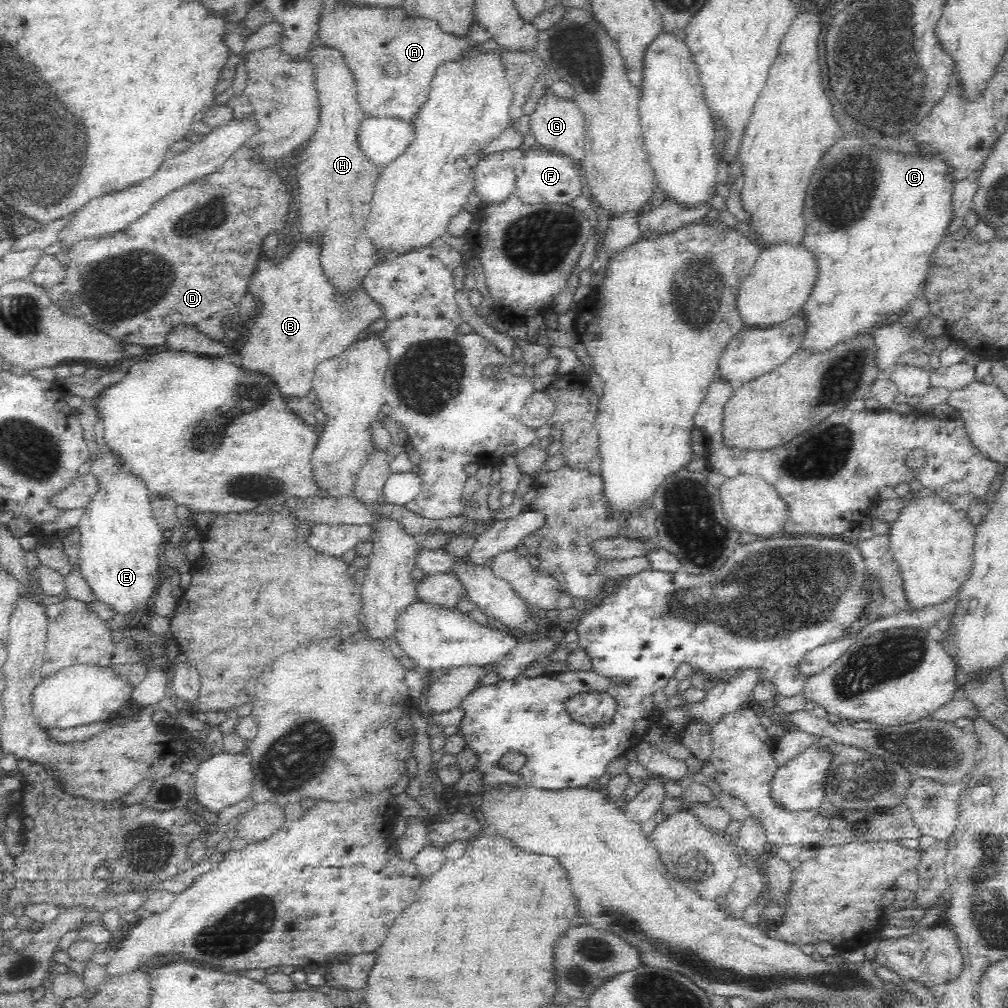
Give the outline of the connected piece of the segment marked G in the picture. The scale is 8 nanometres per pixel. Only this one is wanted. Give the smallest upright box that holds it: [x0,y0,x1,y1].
[529,88,585,169]

